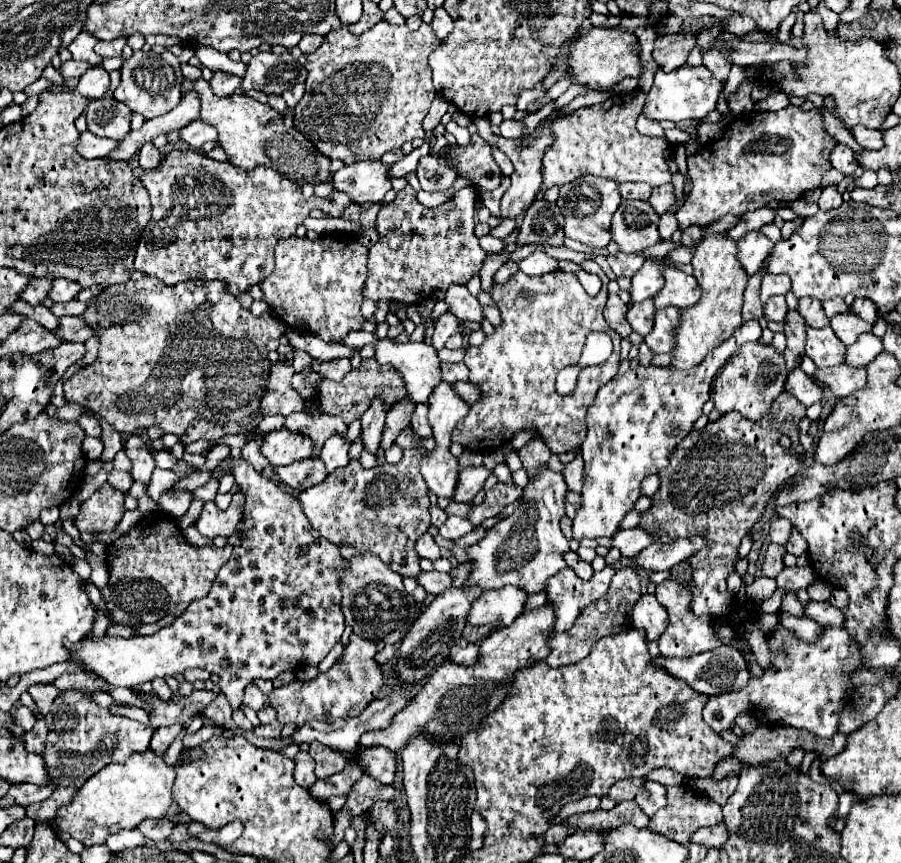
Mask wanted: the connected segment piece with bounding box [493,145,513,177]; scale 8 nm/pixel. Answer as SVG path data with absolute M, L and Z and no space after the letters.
M493 145L493 159L497 161L497 165L499 165L501 173L503 173L505 177L509 177L509 175L513 173L513 164L509 157L507 157L505 153L501 153L501 149L497 149L495 145Z

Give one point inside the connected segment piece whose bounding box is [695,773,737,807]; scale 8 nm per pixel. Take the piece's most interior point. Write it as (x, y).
(720, 791)

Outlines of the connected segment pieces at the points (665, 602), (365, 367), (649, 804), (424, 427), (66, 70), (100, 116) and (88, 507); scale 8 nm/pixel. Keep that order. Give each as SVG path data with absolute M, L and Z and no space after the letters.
M663 581L661 585L657 585L655 597L669 613L667 631L659 637L659 651L663 657L691 657L695 653L705 653L721 645L721 641L715 637L713 621L709 617L693 617L693 613L689 613L689 595L685 593L685 589L681 589L681 585L677 585L677 581Z
M363 359L361 367L351 369L341 381L323 379L319 385L319 395L309 403L305 401L305 407L315 407L325 415L337 415L345 421L345 425L351 425L355 419L361 419L375 397L381 397L389 407L393 407L395 403L405 399L405 385L401 385L401 377L397 377L397 373L389 369L389 365L377 365L375 359Z
M647 781L635 795L635 801L637 805L645 811L645 815L653 817L659 809L665 807L665 787L661 783L655 783L655 781Z
M415 405L413 415L411 415L411 429L419 437L431 437L433 435L433 431L429 429L429 421L427 421L427 405Z
M69 59L69 61L61 63L59 73L61 73L65 79L81 77L81 73L85 73L85 69L87 69L87 67L89 67L89 65L85 65L85 63L81 63L81 61L73 61L73 59Z
M109 95L103 99L89 101L85 117L87 117L87 129L97 137L121 141L129 133L131 109L111 99Z
M111 485L99 487L83 505L77 519L79 531L115 531L119 515L125 513L123 493L117 493Z

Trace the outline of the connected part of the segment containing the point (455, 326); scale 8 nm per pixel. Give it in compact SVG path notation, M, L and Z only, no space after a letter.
M443 313L439 317L439 321L435 323L435 331L431 337L431 345L435 351L441 351L447 343L447 339L459 331L459 321L453 321L453 317L449 317L449 313Z

